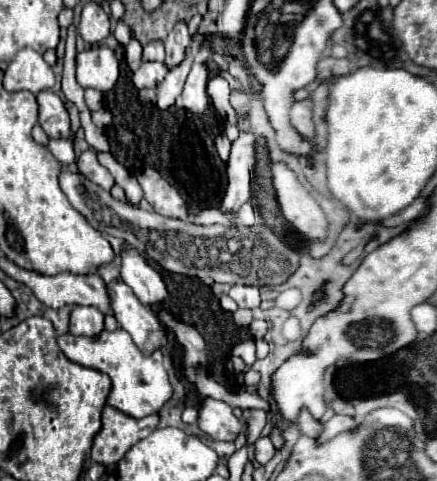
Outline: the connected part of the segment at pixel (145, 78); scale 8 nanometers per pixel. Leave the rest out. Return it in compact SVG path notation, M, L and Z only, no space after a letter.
M141 63L133 75L133 83L137 89L157 89L157 85L167 75L165 63Z

